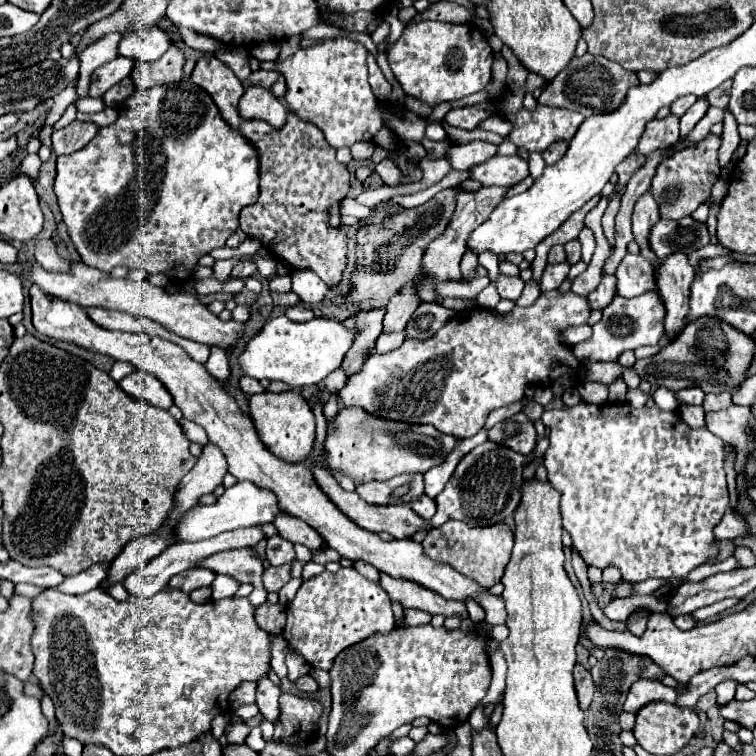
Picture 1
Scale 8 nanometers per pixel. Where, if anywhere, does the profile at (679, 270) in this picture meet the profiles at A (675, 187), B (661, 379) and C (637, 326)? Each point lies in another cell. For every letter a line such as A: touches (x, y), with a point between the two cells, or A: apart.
A: apart
B: touches (679, 333)
C: touches (665, 309)

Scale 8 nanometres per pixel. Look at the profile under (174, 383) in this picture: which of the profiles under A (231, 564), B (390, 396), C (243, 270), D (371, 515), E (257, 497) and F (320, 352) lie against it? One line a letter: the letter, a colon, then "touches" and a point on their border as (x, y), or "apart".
A: apart
B: apart
C: apart
D: touches (335, 503)
E: touches (269, 490)
F: apart

